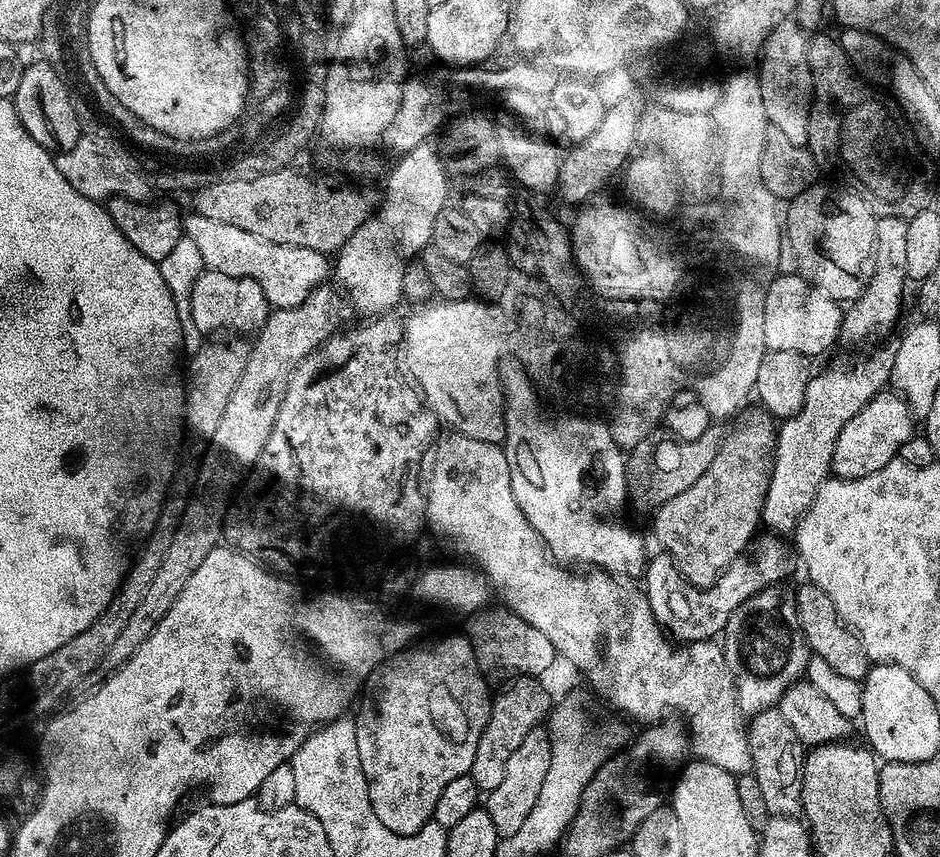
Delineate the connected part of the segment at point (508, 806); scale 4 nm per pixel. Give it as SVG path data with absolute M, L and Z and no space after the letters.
M541 726L530 730L526 738L510 754L506 762L506 774L502 782L494 786L494 790L487 793L486 807L494 822L494 830L501 838L518 834L522 830L522 822L534 810L534 802L538 802L538 794L542 791L542 782L546 782L546 770L550 768L550 754L552 753L552 738L547 727Z

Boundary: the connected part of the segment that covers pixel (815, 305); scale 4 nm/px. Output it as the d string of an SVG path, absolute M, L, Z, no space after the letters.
M799 274L777 275L766 290L766 304L762 314L764 347L774 350L794 350L798 354L815 358L841 333L841 305Z

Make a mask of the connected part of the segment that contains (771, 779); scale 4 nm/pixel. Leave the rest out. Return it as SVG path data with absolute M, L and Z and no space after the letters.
M776 706L763 708L761 712L751 717L747 721L746 731L752 759L751 773L758 780L768 813L793 815L800 804L806 745L798 738L798 734L794 734L790 722L782 718L780 709Z

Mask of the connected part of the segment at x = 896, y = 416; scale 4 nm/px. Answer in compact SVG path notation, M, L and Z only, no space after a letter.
M895 391L879 392L846 426L842 426L842 434L838 434L838 442L834 442L831 475L841 480L857 480L866 474L874 474L874 470L882 470L886 462L897 459L902 442L914 435L914 417L904 401Z

